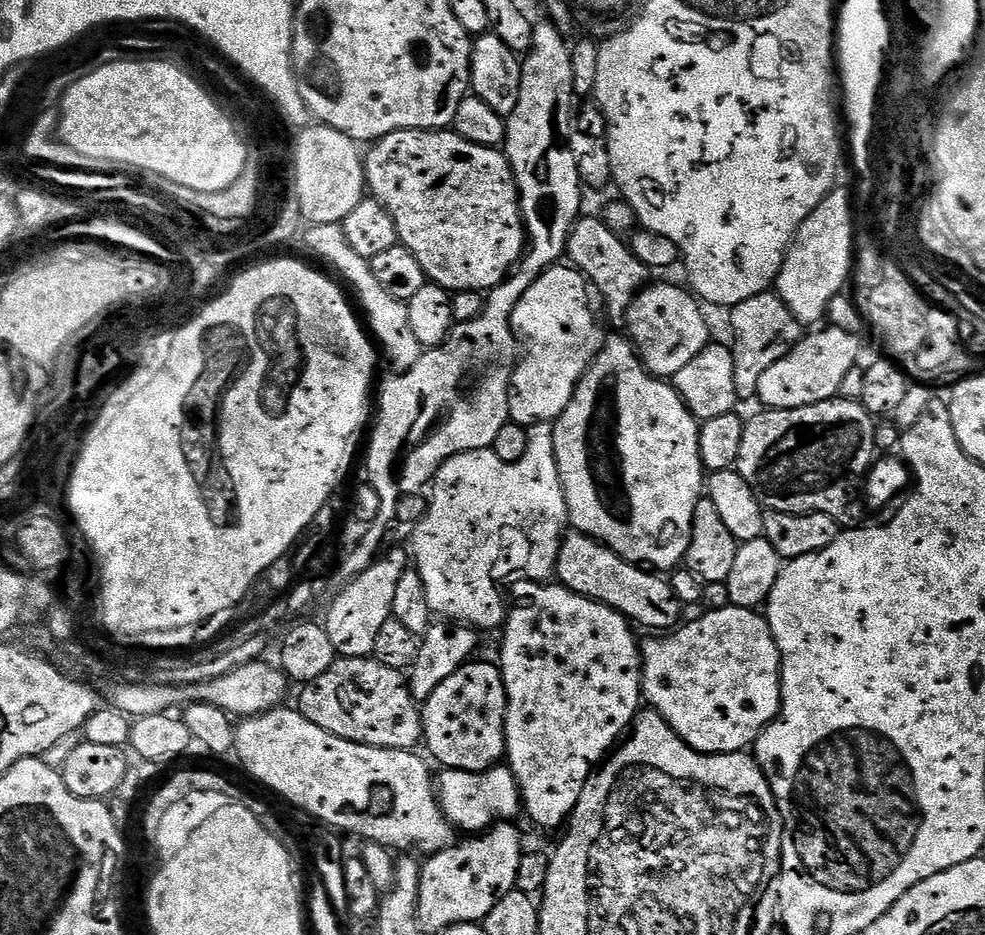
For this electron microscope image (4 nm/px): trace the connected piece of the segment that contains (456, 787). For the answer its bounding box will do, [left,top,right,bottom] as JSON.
[434,766,521,834]

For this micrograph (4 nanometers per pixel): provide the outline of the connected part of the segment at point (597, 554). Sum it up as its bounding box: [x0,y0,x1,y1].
[554,531,682,630]

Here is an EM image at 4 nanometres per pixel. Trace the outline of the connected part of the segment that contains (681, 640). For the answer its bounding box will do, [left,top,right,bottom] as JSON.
[642,606,780,754]

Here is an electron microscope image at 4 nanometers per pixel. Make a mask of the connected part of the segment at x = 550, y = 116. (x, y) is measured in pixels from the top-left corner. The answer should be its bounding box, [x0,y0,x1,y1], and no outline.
[368,19,582,520]

